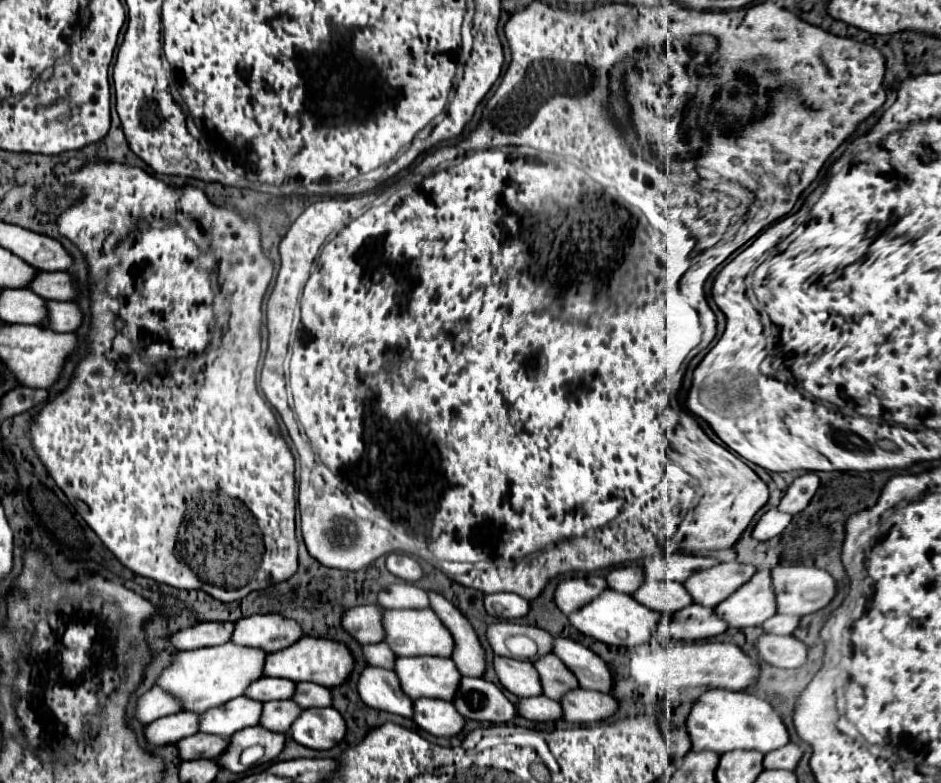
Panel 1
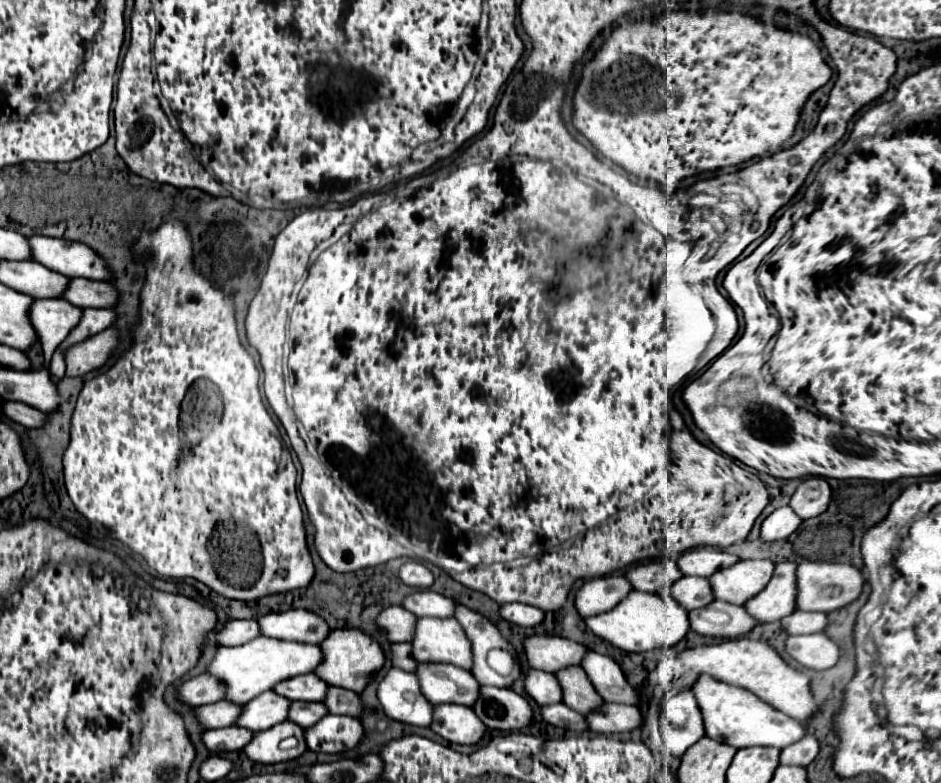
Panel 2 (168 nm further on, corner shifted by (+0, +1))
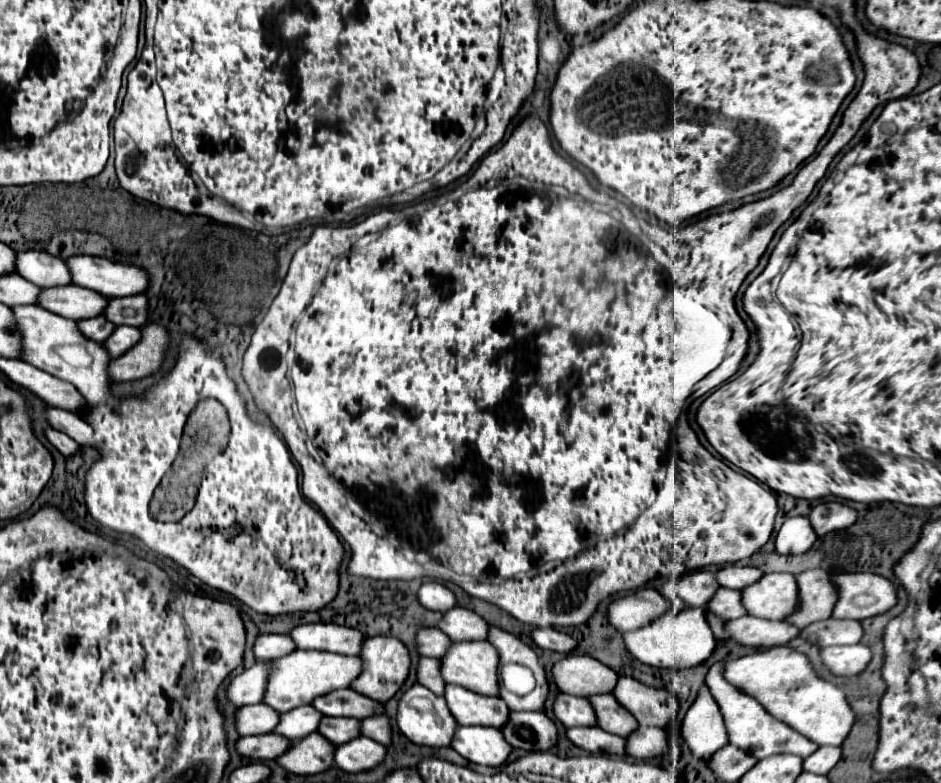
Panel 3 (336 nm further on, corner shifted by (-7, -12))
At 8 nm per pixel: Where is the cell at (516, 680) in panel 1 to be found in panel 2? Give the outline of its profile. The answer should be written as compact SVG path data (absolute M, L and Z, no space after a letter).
M531 668L525 676L525 690L527 694L539 704L553 704L553 702L561 702L561 688L559 682L553 674L549 672L541 672Z

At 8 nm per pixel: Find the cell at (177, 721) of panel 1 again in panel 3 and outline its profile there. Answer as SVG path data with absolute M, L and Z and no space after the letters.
M266 703L260 705L244 705L238 709L236 715L236 729L240 735L262 735L276 729L280 721L280 711L272 711Z

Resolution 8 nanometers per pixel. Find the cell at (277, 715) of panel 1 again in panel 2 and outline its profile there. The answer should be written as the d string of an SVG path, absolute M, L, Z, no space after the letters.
M291 702L287 720L295 722L301 728L307 728L307 726L313 726L325 714L327 714L327 708L321 702Z

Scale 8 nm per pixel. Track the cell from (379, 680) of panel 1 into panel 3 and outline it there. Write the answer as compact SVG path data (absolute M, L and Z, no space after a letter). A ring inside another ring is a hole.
M420 683L412 685L400 699L398 705L398 727L400 731L416 745L426 747L450 747L452 735L458 727L456 719L448 711L444 697L434 695L430 689L422 687ZM414 697L426 697L432 703L430 711L418 711L412 705Z

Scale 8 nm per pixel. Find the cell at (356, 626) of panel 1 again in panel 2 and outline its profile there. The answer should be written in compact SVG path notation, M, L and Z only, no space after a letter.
M389 606L377 616L377 626L385 630L385 638L389 642L409 642L413 638L415 620L415 614L407 612L405 608Z

